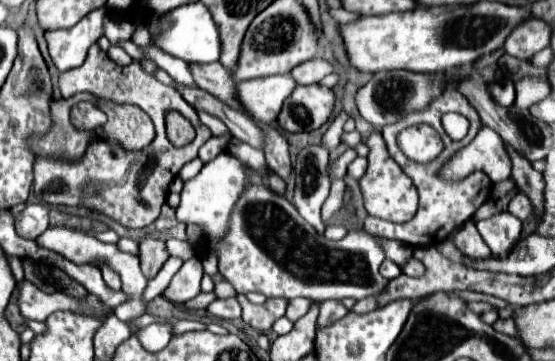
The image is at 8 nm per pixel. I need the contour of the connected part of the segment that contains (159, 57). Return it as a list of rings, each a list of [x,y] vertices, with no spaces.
[[[148,46],[148,56],[152,56],[152,60],[156,60],[156,64],[160,68],[164,68],[178,84],[196,86],[192,76],[190,76],[190,72],[188,72],[188,64],[184,60],[176,60],[174,56],[166,56],[166,54],[158,52],[158,48],[152,48],[152,46]]]

